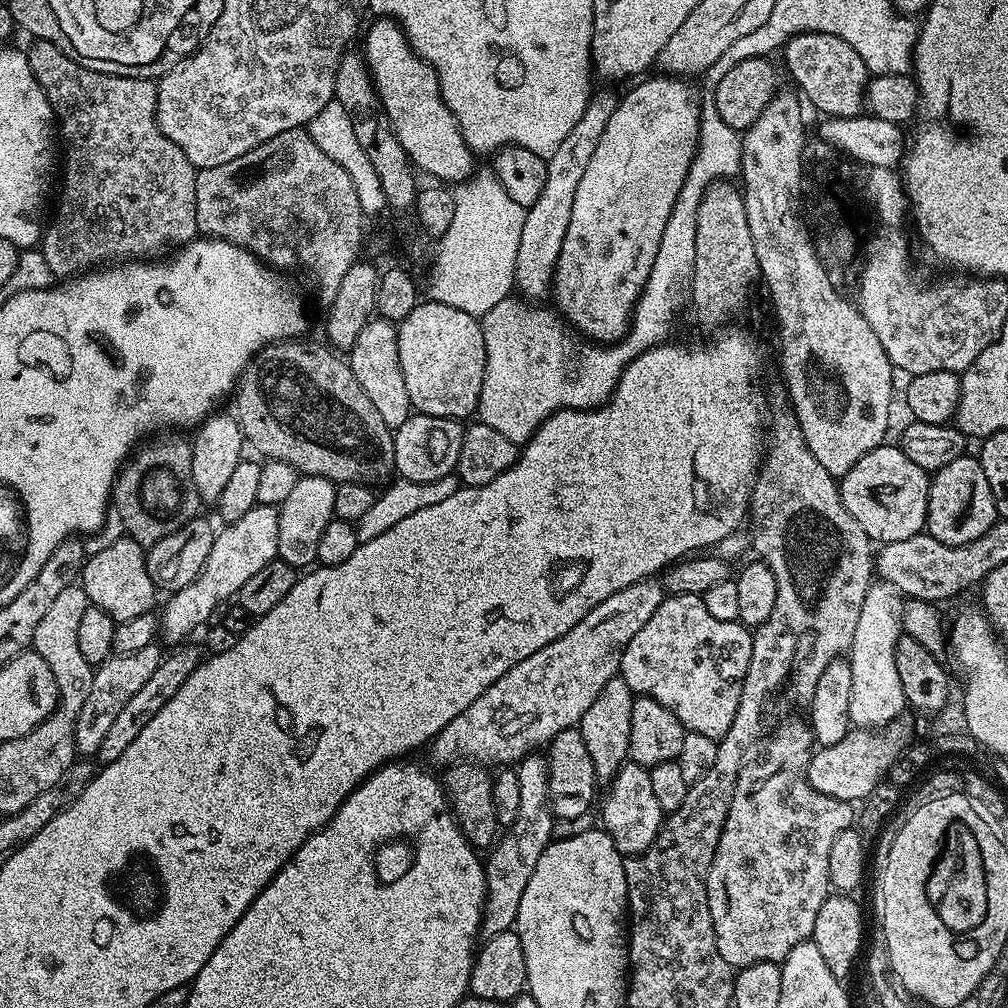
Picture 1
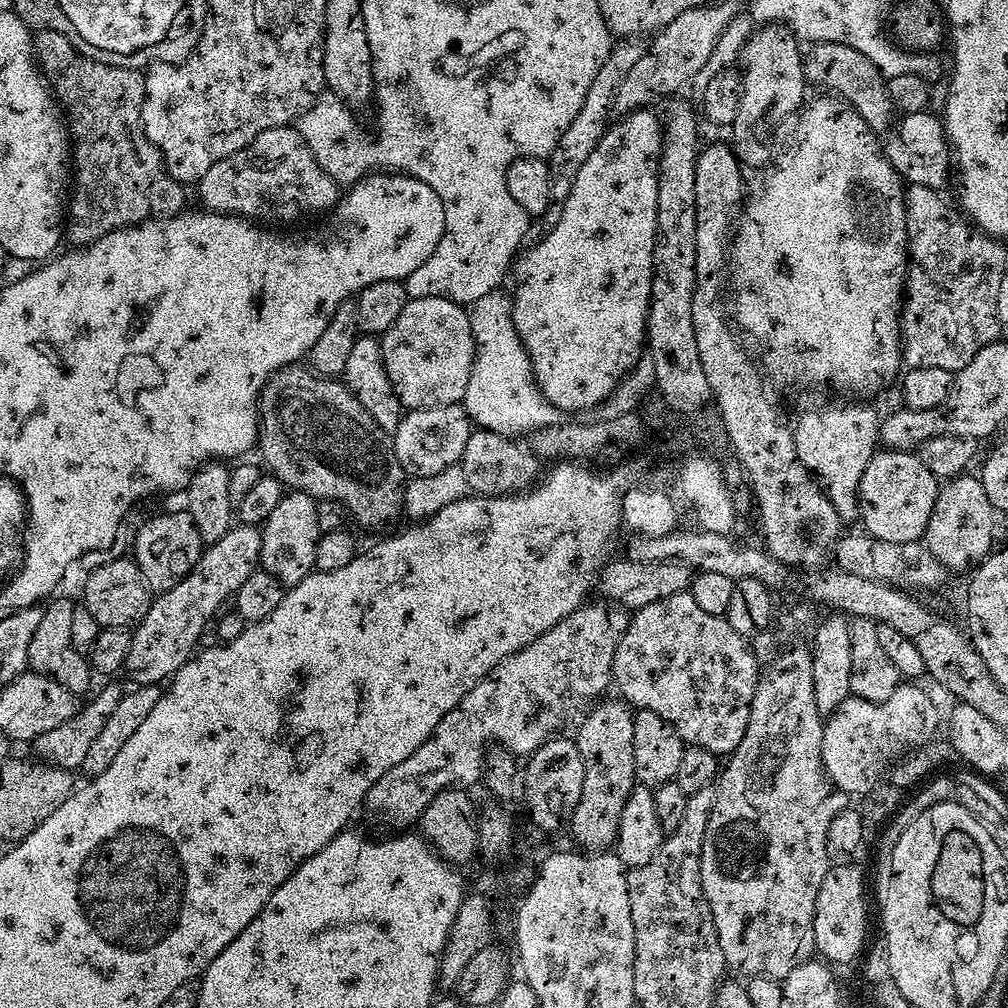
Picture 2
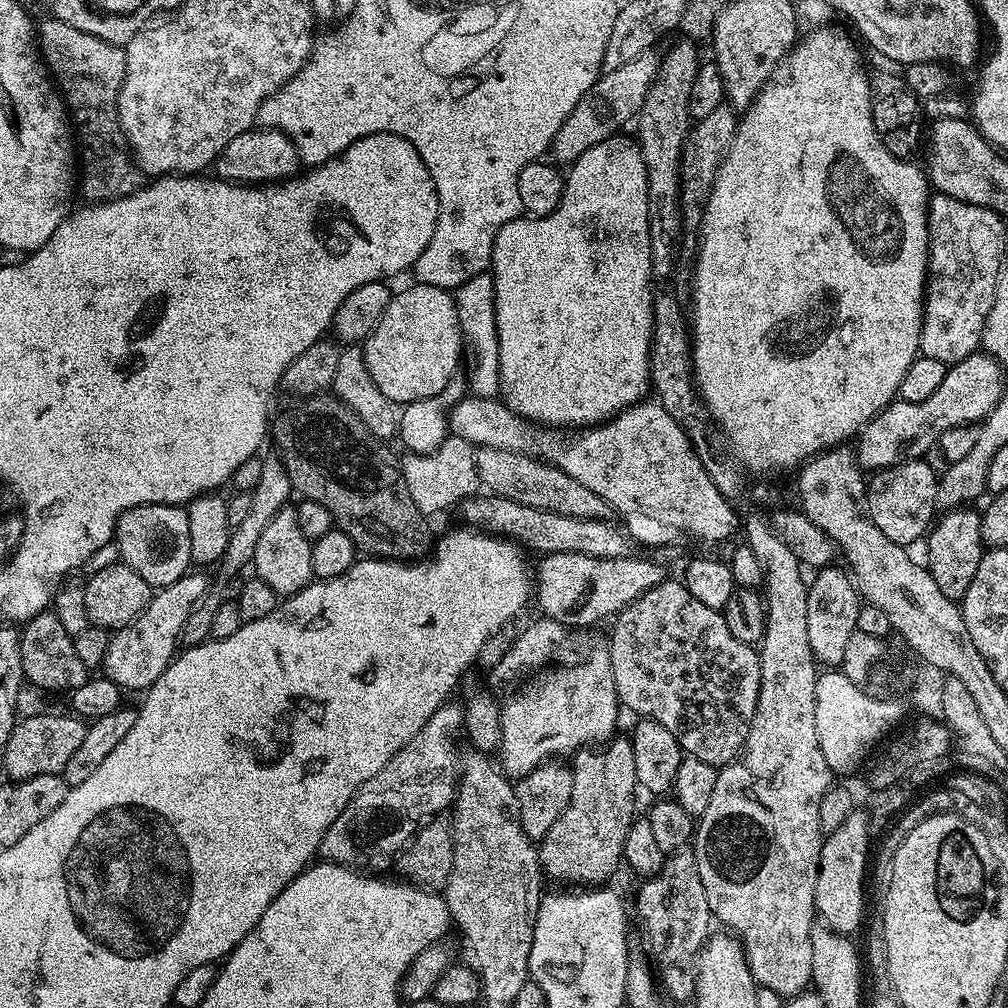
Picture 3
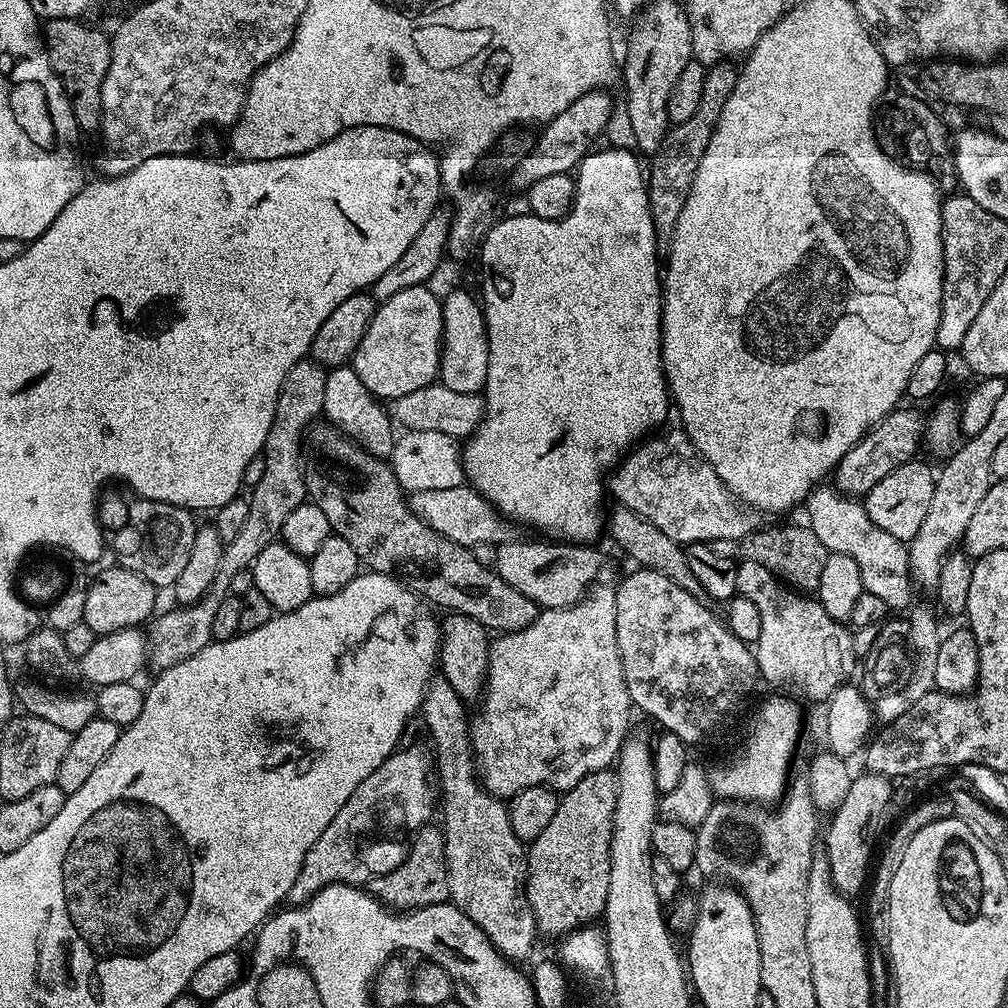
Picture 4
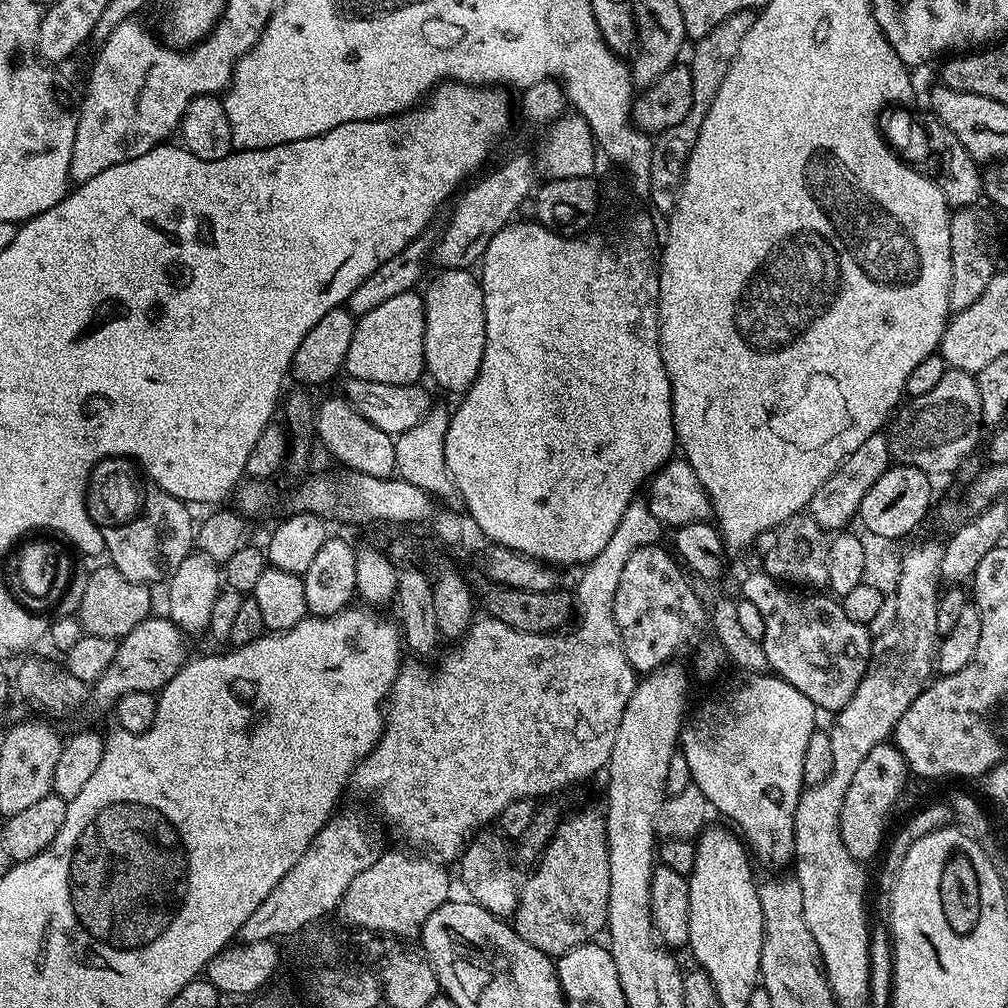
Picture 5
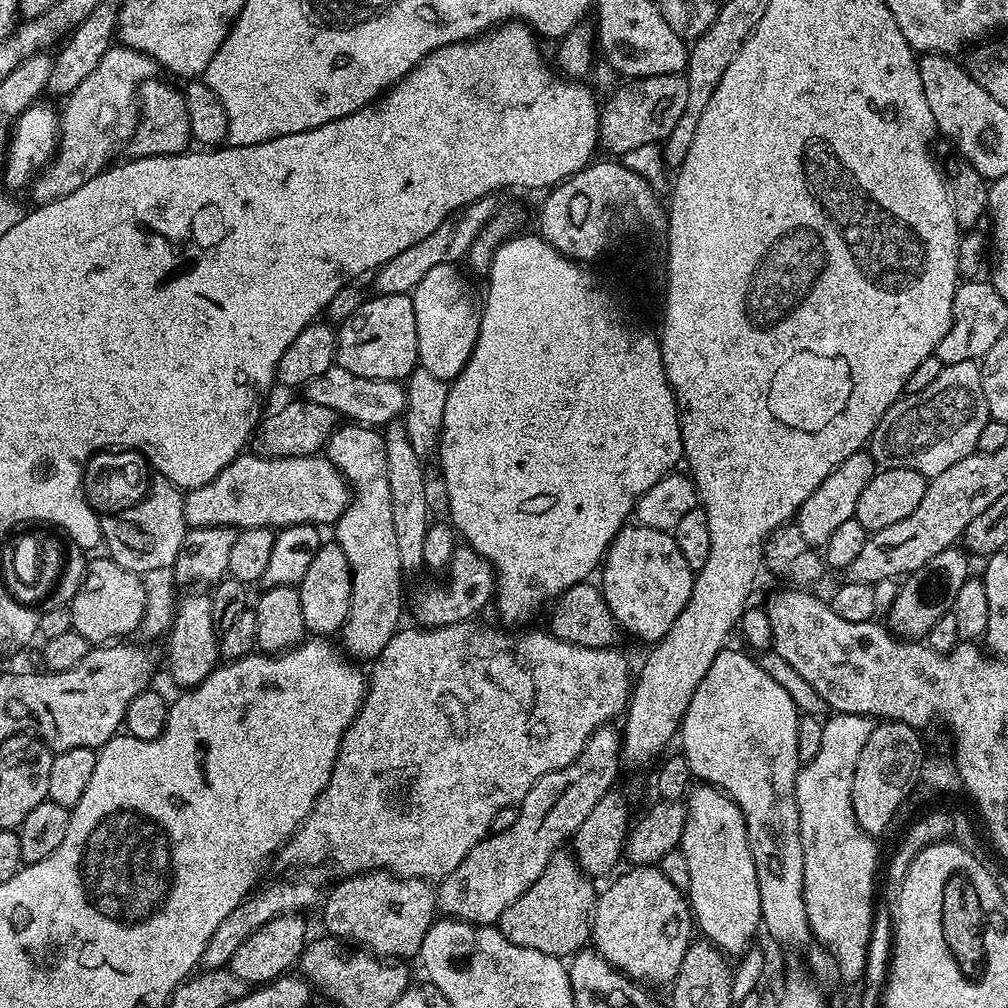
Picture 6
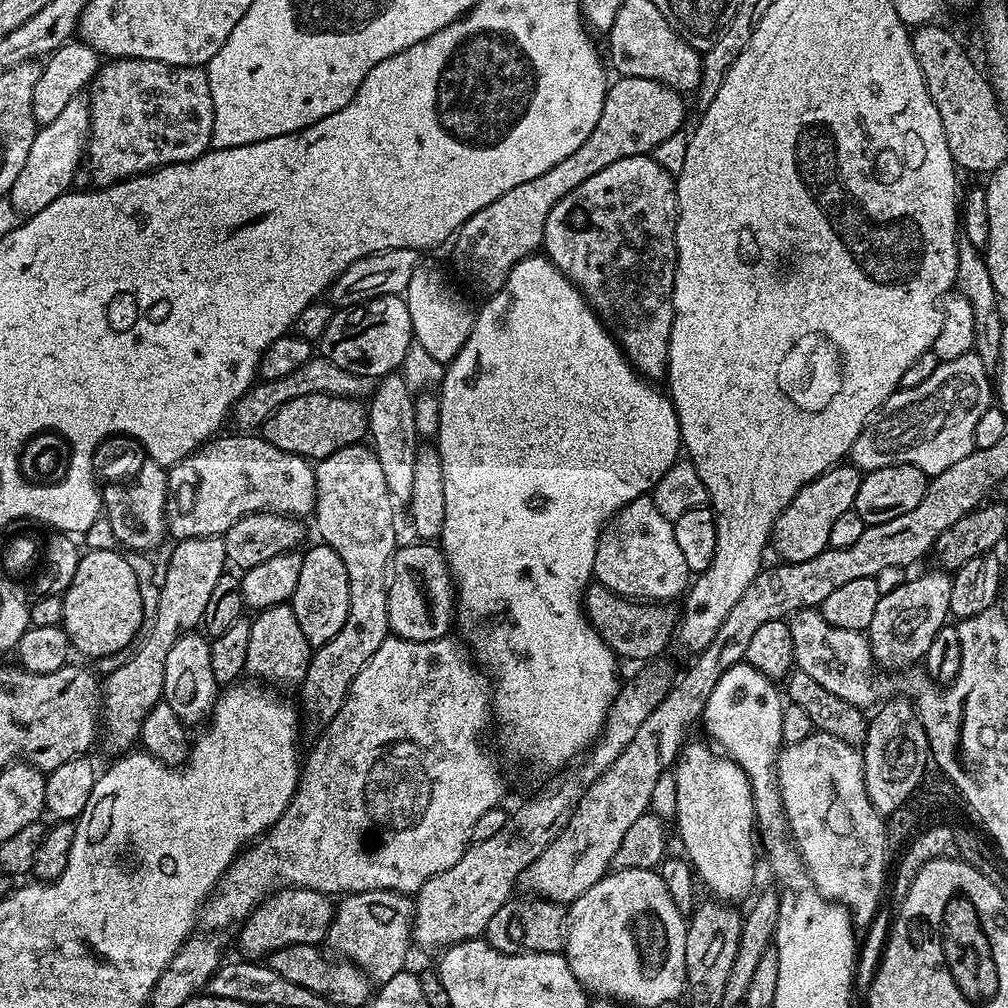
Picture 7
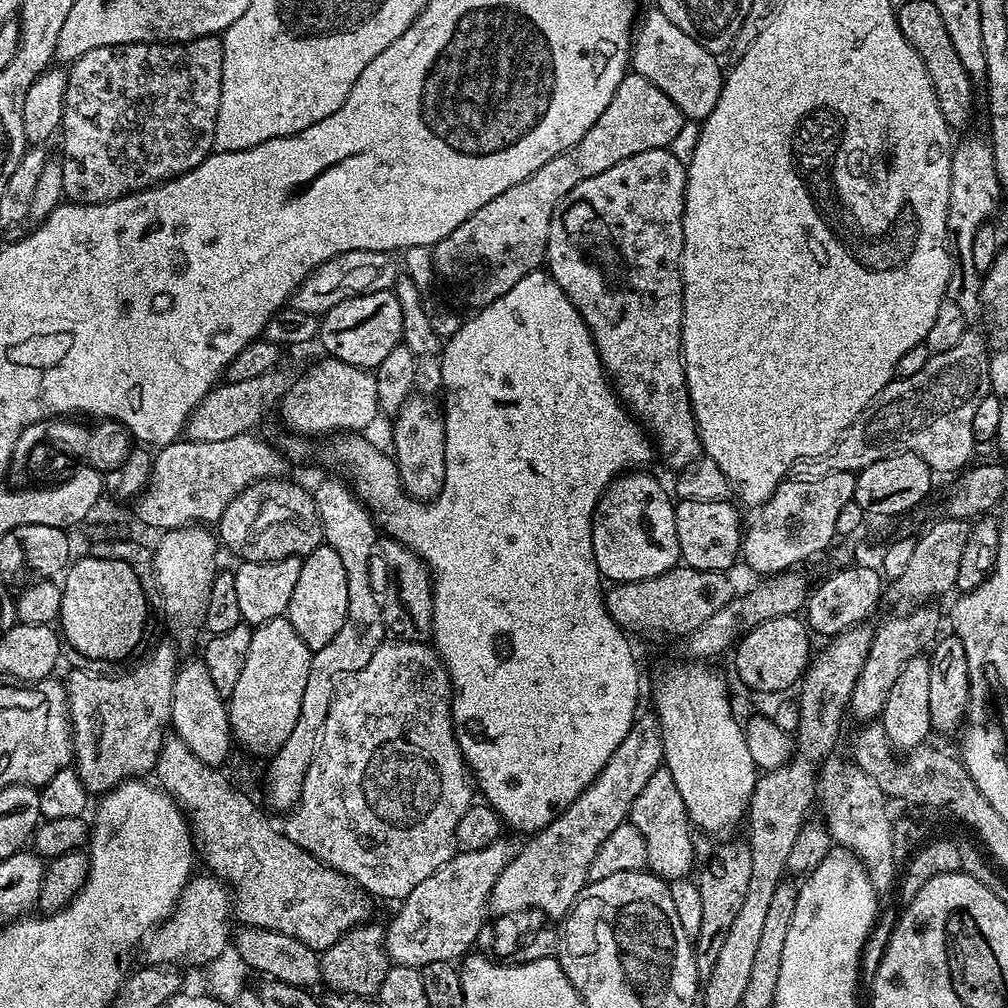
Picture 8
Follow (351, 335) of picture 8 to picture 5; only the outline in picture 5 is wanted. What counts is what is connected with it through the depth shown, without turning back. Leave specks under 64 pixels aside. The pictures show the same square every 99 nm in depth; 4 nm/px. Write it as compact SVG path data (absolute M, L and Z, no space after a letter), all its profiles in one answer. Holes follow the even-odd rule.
M413 290L395 295L387 299L382 306L359 317L354 330L354 338L350 338L350 350L346 350L346 362L343 371L348 376L362 378L366 382L390 382L391 384L414 384L425 375L423 356L423 335L426 334L426 318L424 317L424 297Z

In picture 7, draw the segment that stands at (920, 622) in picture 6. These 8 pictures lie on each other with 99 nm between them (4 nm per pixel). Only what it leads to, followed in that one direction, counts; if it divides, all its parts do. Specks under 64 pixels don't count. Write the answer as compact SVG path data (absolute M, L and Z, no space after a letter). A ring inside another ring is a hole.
M942 570L928 572L905 580L892 591L881 593L873 621L866 630L871 654L879 669L899 672L928 655L938 630L945 627L951 615L949 610L952 585L951 575Z

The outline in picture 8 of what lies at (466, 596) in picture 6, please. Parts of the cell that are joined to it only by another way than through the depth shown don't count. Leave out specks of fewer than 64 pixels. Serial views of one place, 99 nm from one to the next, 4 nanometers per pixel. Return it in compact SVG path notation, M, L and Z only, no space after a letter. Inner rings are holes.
M384 538L378 544L378 556L384 559L392 577L388 580L388 593L383 593L382 607L386 628L397 640L424 642L431 637L434 602L432 601L432 574L417 552L411 552L404 544Z

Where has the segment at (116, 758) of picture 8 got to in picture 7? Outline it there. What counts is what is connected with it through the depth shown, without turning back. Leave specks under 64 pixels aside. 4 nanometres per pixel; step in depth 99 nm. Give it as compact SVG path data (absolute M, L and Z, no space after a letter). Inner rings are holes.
M223 536L186 538L176 540L173 545L168 556L168 569L163 569L159 596L154 603L156 613L153 616L151 613L146 635L139 641L140 649L132 657L129 655L117 671L102 680L102 695L98 700L102 709L102 740L108 743L112 754L123 754L139 741L146 714L161 703L164 694L166 657L180 636L201 627L206 602L210 602L210 594L228 564Z

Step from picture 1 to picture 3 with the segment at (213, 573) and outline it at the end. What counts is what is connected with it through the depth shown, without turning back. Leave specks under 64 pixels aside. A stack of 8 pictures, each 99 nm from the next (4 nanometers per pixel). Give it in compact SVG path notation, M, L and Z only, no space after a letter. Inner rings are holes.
M189 571L178 578L178 582L159 589L127 626L117 628L111 633L102 672L121 690L147 690L171 666L178 652L176 644L181 643L180 635L186 626L186 618L190 618L190 614L210 588L207 578L200 572L203 571Z

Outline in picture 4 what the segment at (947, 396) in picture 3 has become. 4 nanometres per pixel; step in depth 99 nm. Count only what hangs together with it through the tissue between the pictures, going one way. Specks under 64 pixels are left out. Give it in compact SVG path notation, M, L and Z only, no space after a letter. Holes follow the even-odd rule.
M897 407L895 412L878 421L852 449L840 459L839 466L834 470L835 487L845 496L863 498L868 495L890 470L898 470L906 461L917 455L916 447L921 447L922 433L926 423L923 415L919 416L912 408Z

